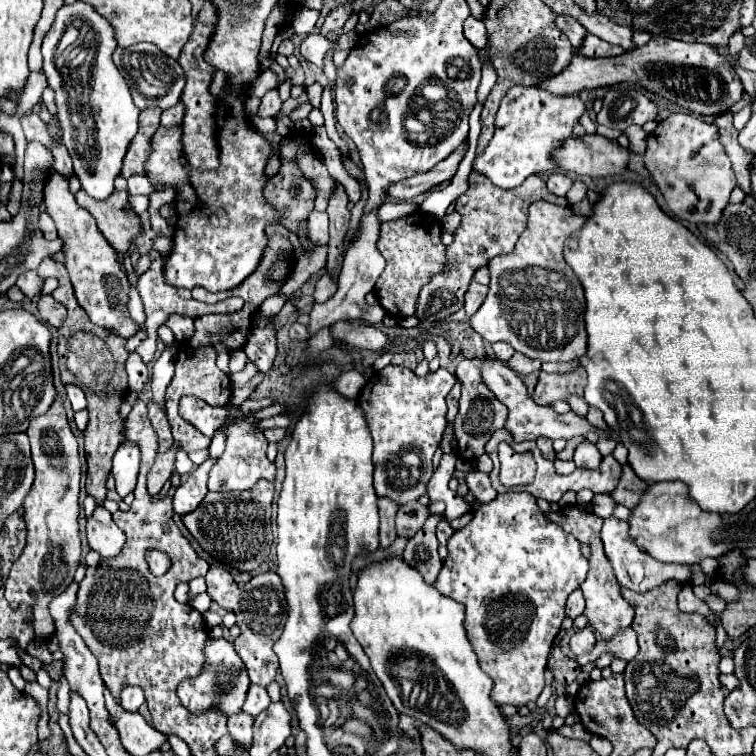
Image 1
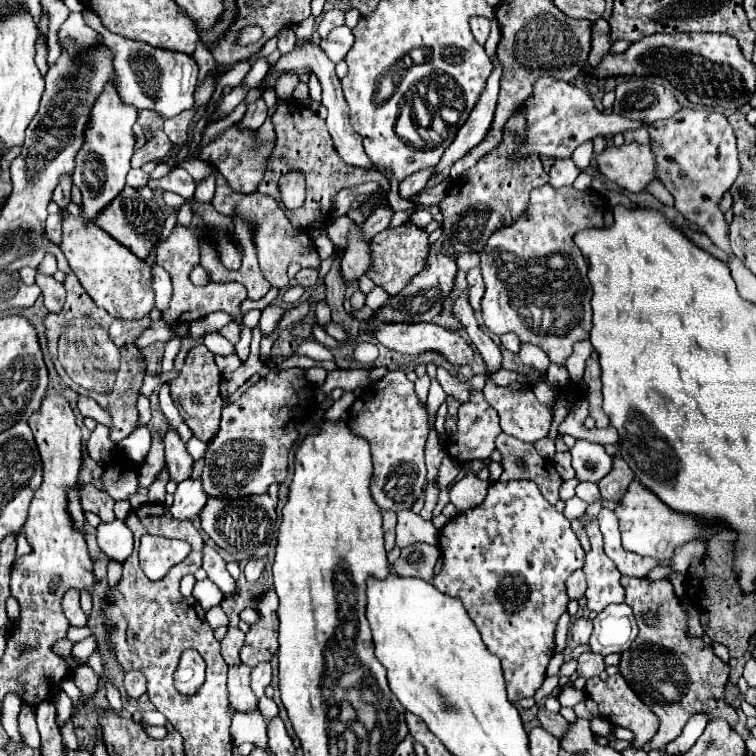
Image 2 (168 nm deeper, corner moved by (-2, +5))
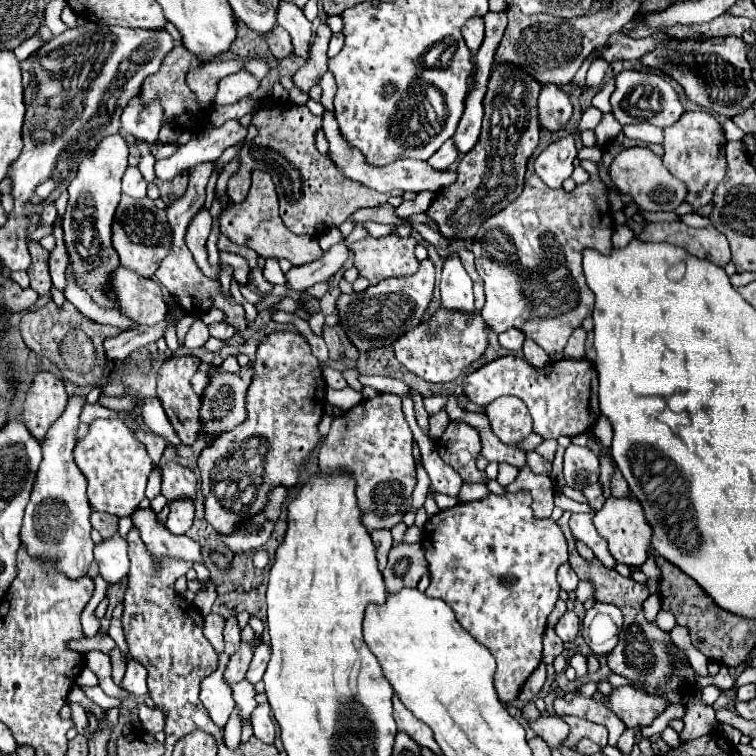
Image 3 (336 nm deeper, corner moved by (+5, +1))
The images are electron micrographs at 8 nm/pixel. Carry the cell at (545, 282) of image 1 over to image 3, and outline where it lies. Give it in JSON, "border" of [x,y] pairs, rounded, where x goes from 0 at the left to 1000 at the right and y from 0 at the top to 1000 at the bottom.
{"border":[[[772,213],[772,221],[780,221],[780,239],[765,245],[759,255],[749,255],[746,250],[728,250],[704,231],[696,237],[693,253],[683,266],[677,266],[659,284],[643,290],[624,321],[624,335],[630,340],[630,358],[640,372],[643,403],[638,409],[638,422],[643,433],[653,440],[664,440],[672,435],[685,435],[714,456],[725,470],[743,467],[751,446],[759,435],[770,433],[770,425],[786,411],[786,388],[778,382],[775,369],[770,364],[770,329],[783,327],[794,335],[804,335],[810,329],[810,279],[802,263],[802,245],[794,239],[791,221],[783,213]]]}

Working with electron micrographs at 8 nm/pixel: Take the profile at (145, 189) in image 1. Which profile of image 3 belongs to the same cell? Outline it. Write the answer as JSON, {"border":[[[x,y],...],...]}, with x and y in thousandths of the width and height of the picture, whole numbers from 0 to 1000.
{"border":[[[169,221],[161,234],[161,253],[177,263],[193,261],[193,239],[185,231],[183,221]]]}

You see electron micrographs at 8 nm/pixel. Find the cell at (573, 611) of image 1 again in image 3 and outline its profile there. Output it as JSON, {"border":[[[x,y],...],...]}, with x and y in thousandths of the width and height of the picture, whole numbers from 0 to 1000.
{"border":[[[746,745],[741,753],[738,753],[738,774],[741,774],[741,779],[746,779],[749,784],[757,784],[757,782],[762,782],[762,776],[765,776],[765,761],[759,758],[759,753],[754,750],[754,745]]]}

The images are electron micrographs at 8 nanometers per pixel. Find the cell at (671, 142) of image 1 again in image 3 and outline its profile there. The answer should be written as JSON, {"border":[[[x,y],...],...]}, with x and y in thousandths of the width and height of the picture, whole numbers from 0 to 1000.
{"border":[[[907,147],[902,157],[897,157],[897,163],[878,171],[876,194],[881,202],[876,208],[876,216],[894,237],[907,242],[910,258],[905,266],[915,271],[918,279],[923,279],[926,274],[942,266],[944,250],[960,234],[958,192],[960,192],[960,181],[955,165],[947,160],[944,152],[934,147]]]}

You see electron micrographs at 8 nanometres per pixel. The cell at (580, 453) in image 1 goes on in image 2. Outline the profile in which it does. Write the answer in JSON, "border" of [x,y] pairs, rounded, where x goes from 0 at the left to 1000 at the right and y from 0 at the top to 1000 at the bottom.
{"border":[[[766,581],[753,599],[758,604],[758,620],[766,636],[790,639],[808,623],[811,604],[800,599],[798,589]]]}

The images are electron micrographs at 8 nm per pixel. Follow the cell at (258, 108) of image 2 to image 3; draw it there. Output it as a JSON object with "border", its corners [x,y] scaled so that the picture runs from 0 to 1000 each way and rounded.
{"border":[[[304,157],[286,171],[270,171],[262,179],[254,179],[254,184],[241,192],[228,208],[206,213],[206,234],[228,237],[262,216],[286,213],[302,194],[323,187],[325,176],[328,171],[312,157]]]}

